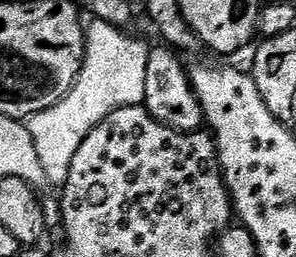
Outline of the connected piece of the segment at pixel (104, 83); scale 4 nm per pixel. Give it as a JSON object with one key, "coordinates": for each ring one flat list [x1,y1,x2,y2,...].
{"coordinates":[[94,21,91,22,91,24,89,24,86,33,86,56,82,59,82,68,78,74,78,80,74,82,74,88,72,88,59,103,52,105,48,109,44,109,40,113,31,115,28,120,28,126,32,133,32,141,36,145,36,153,40,157,40,165,44,165,46,182,50,185,53,185,53,183,55,183,55,185,61,185,68,181,68,169,72,169,72,159,76,157,76,149,80,149,80,145,84,145,84,137,88,137,88,133,92,133,92,129,96,129,96,125,100,125,100,121,104,121,104,117,108,117,108,113,112,113,121,107,137,107,145,104,146,101,146,94,144,93,144,73,148,69,148,57,150,56,148,47,145,47,140,40,133,39,132,36,126,35,130,33,127,33,121,27,114,27,111,23,103,23,101,21]]}

